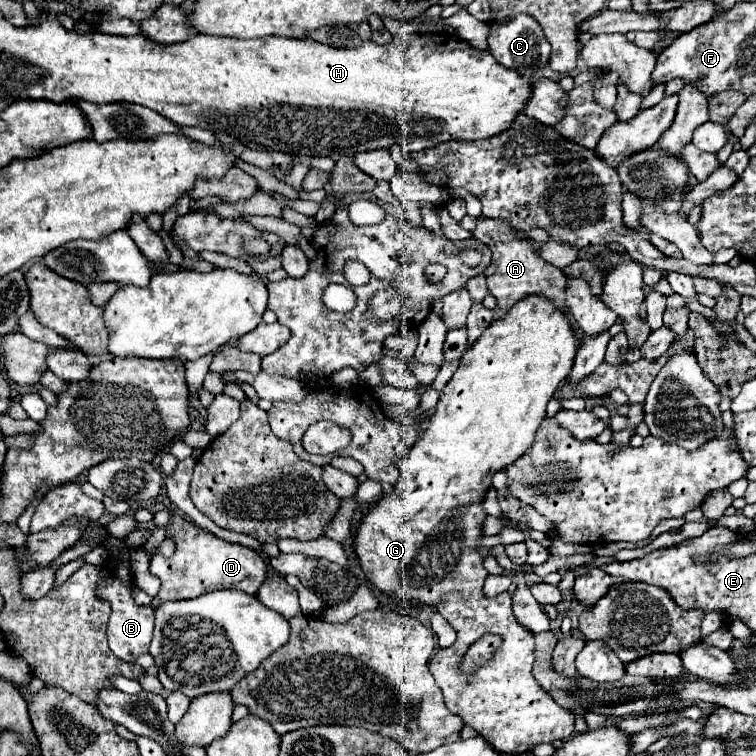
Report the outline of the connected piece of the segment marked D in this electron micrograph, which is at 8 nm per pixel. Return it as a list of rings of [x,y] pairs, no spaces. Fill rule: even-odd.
[[[170,512],[166,536],[176,544],[174,554],[170,558],[156,554],[150,560],[150,572],[162,580],[162,588],[158,592],[160,600],[188,600],[222,588],[236,588],[246,594],[256,594],[262,580],[266,578],[268,566],[258,552],[242,544],[226,542],[208,530],[196,528],[176,512]]]

